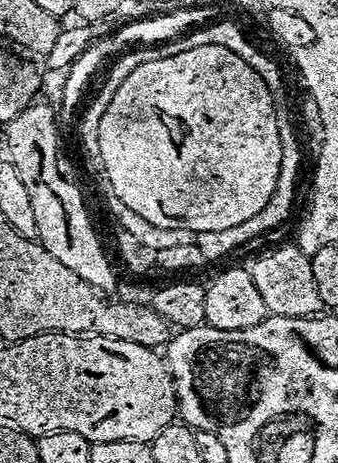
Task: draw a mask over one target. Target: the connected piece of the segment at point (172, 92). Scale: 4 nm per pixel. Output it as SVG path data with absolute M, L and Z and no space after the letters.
M202 45L197 49L176 53L173 57L161 57L161 61L145 61L138 69L133 69L125 81L113 93L113 101L109 101L109 109L99 122L99 144L101 153L99 163L107 174L107 183L118 202L123 203L133 213L145 217L153 225L161 225L161 229L185 229L188 233L201 231L230 229L248 221L249 217L257 217L261 209L268 205L273 189L277 187L277 177L281 173L281 137L279 136L279 117L275 100L272 99L265 81L237 53L222 48L221 45Z

